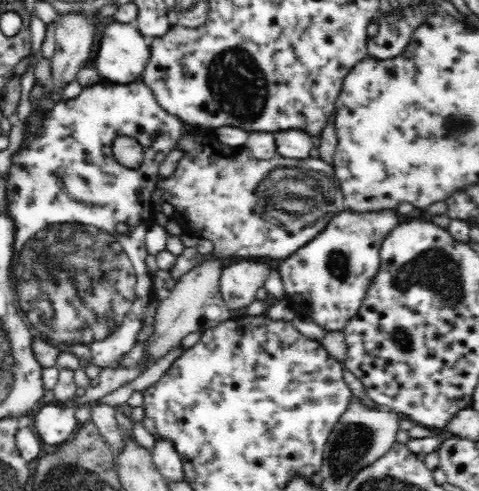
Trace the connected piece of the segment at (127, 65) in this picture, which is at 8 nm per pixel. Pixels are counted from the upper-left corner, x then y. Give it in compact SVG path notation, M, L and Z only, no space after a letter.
M133 23L106 25L95 57L95 69L112 82L139 80L150 58L150 47Z

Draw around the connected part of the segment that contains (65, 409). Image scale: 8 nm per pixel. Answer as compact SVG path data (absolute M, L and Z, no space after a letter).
M72 396L70 400L54 401L38 408L34 426L46 448L66 443L81 426L76 419L76 411L80 407L77 398L78 396Z

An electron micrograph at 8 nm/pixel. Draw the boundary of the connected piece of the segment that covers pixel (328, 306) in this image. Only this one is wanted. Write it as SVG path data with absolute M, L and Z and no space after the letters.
M346 208L346 210L336 213L335 216L332 217L330 221L328 221L325 229L323 231L320 231L320 234L316 235L316 238L313 238L310 242L308 242L308 244L306 244L306 246L299 248L294 254L292 254L292 256L289 256L285 261L276 264L277 269L280 272L280 276L282 276L284 286L286 286L285 294L286 296L292 296L292 298L289 299L289 304L291 304L291 300L294 300L296 304L304 306L304 308L300 308L300 310L296 310L294 312L298 312L298 316L310 316L309 322L319 325L323 330L326 330L326 332L343 330L344 326L347 326L347 323L351 321L351 319L355 317L355 315L362 308L363 300L366 297L367 290L372 284L372 278L374 278L374 274L378 272L380 266L380 246L383 244L384 238L388 236L388 233L390 233L391 230L399 224L398 220L400 220L400 218L404 218L404 216L398 215L396 209L386 209L380 210L379 212L370 213L357 213Z

